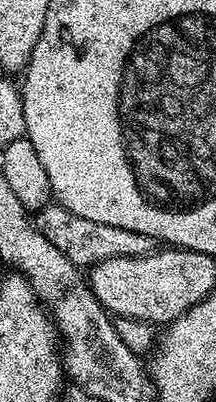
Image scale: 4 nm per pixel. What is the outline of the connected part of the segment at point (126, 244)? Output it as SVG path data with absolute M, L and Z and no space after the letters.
M51 202L41 209L37 213L36 223L48 242L52 242L56 250L63 252L73 264L79 266L93 266L108 258L143 256L156 248L156 241L151 236L136 234L120 226L108 226L104 222L92 222L92 218L80 218L80 214L72 214L72 210L57 202Z

